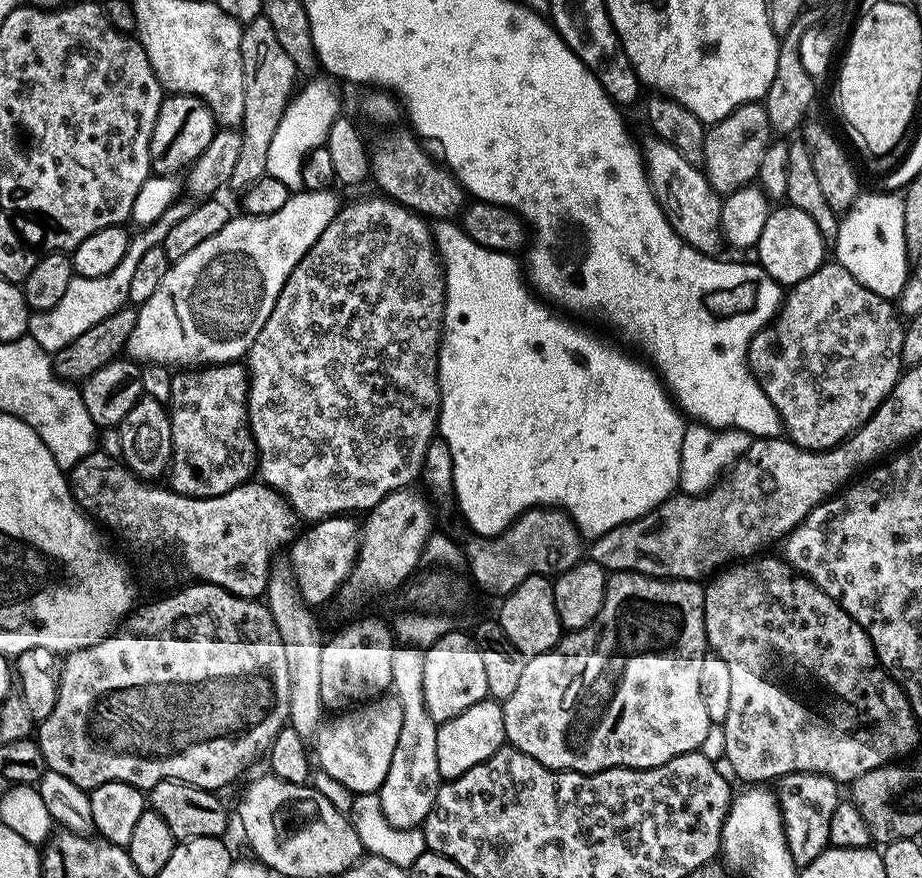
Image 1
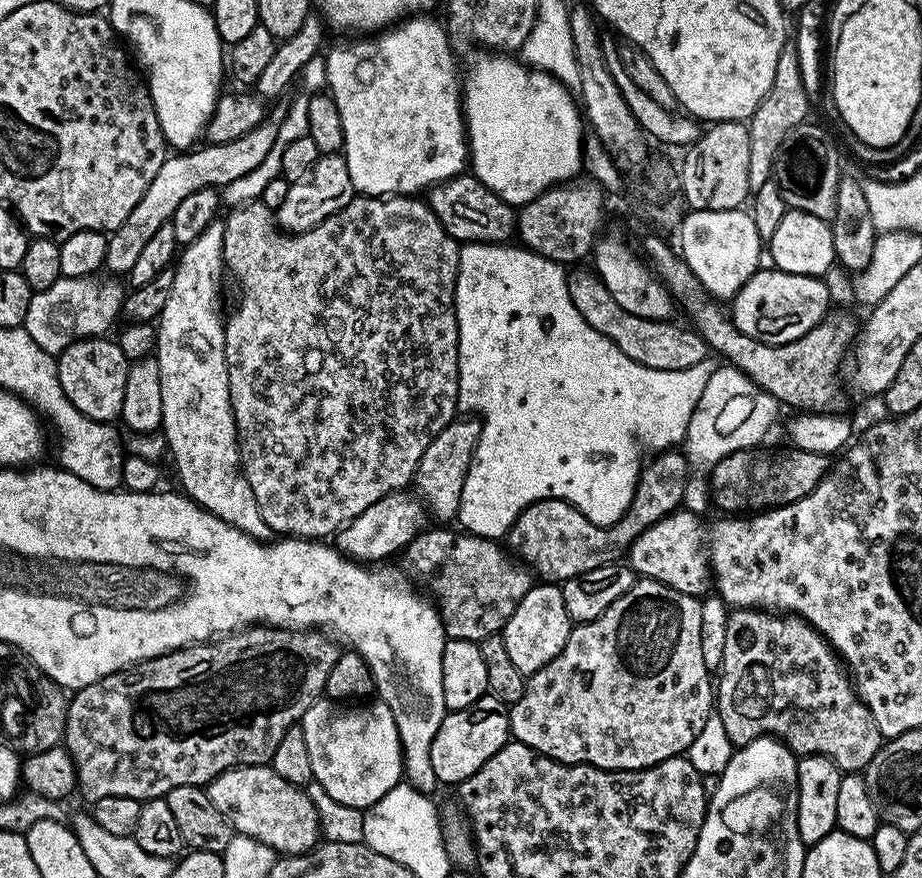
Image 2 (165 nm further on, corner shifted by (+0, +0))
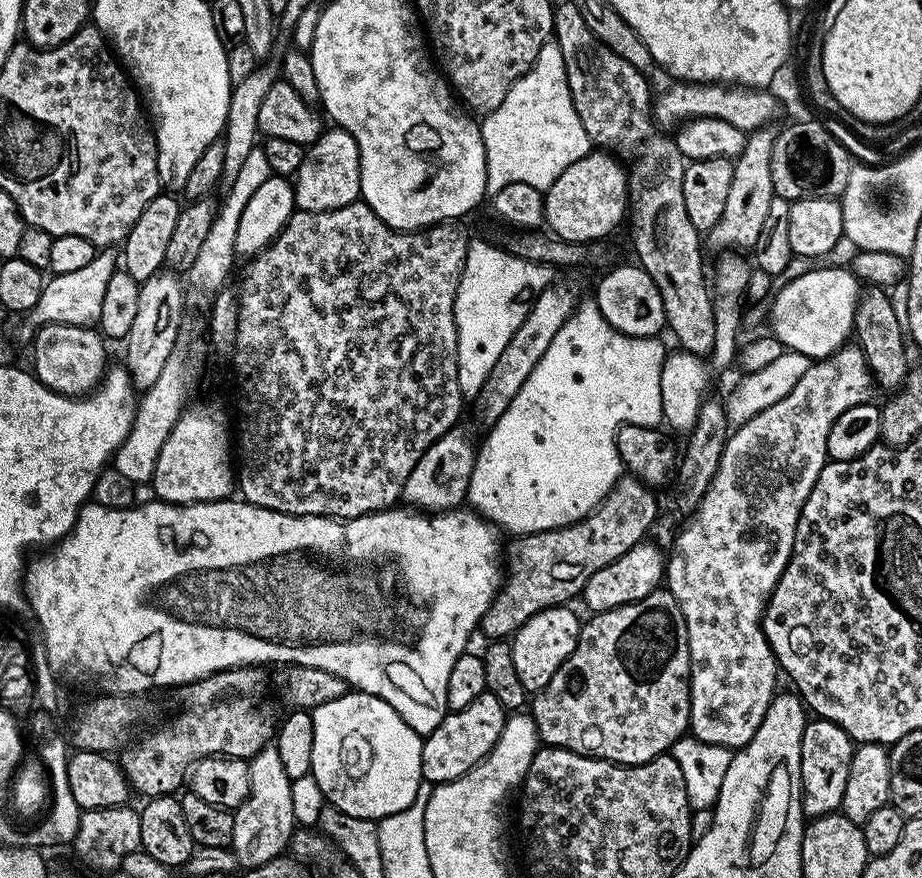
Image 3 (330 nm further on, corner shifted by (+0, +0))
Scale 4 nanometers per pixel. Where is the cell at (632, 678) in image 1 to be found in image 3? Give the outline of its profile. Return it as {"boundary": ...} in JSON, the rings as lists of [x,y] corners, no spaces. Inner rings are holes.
{"boundary":[[[657,590],[638,602],[623,604],[605,612],[597,612],[587,618],[589,620],[585,619],[581,623],[578,642],[574,646],[570,658],[566,658],[566,662],[562,662],[562,666],[558,666],[554,678],[550,678],[550,682],[546,682],[544,689],[531,697],[530,715],[532,721],[536,723],[536,733],[540,735],[541,741],[547,747],[565,748],[583,756],[593,756],[596,760],[608,760],[611,764],[625,766],[645,764],[656,756],[665,755],[671,749],[672,744],[678,742],[689,731],[688,723],[690,722],[690,682],[692,681],[690,678],[690,650],[688,649],[686,622],[682,618],[682,610],[678,606],[678,602],[671,592]]]}

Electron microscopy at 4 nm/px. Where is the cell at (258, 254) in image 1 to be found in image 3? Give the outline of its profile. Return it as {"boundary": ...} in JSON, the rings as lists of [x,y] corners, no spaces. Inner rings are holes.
{"boundary":[[[339,126],[329,127],[305,151],[300,171],[294,177],[296,206],[301,212],[325,212],[357,203],[360,196],[360,151],[358,142]]]}

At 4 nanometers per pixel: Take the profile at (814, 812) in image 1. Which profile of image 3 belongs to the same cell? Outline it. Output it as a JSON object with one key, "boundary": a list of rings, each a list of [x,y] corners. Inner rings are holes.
{"boundary":[[[812,718],[804,725],[802,734],[802,766],[800,767],[800,790],[802,810],[805,817],[830,816],[841,811],[842,794],[846,794],[846,778],[850,775],[850,762],[854,741],[829,720]]]}

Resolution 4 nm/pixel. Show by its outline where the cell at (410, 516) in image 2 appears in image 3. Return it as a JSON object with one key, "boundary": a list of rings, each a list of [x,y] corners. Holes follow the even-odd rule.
{"boundary":[[[457,426],[442,434],[442,438],[438,438],[422,458],[418,458],[418,466],[414,466],[410,478],[404,483],[402,500],[405,505],[425,514],[435,514],[459,509],[467,501],[470,474],[474,474],[478,448],[475,443],[472,445],[471,438],[462,428]]]}

